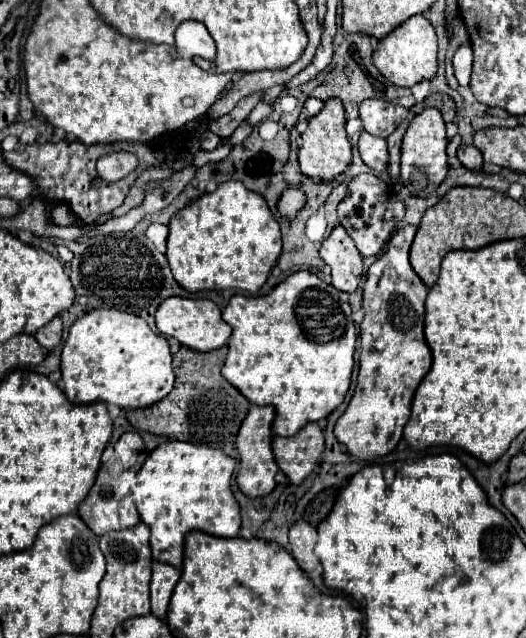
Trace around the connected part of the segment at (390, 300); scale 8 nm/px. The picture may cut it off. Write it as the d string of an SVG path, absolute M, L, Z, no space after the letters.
M405 225L389 239L385 253L369 267L363 285L365 317L359 335L361 367L349 407L335 425L335 437L345 445L353 461L371 461L397 447L411 415L413 393L431 367L431 351L423 335L427 287L417 273L413 273L409 263L409 249L415 231L415 225Z

